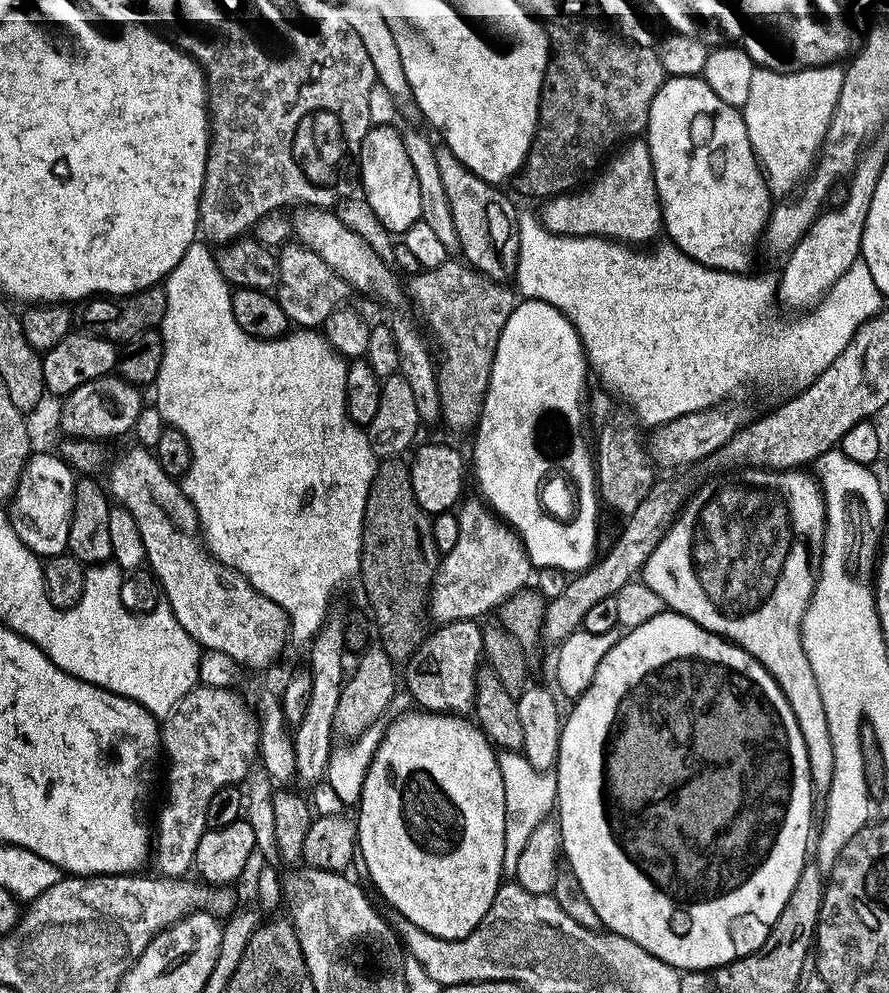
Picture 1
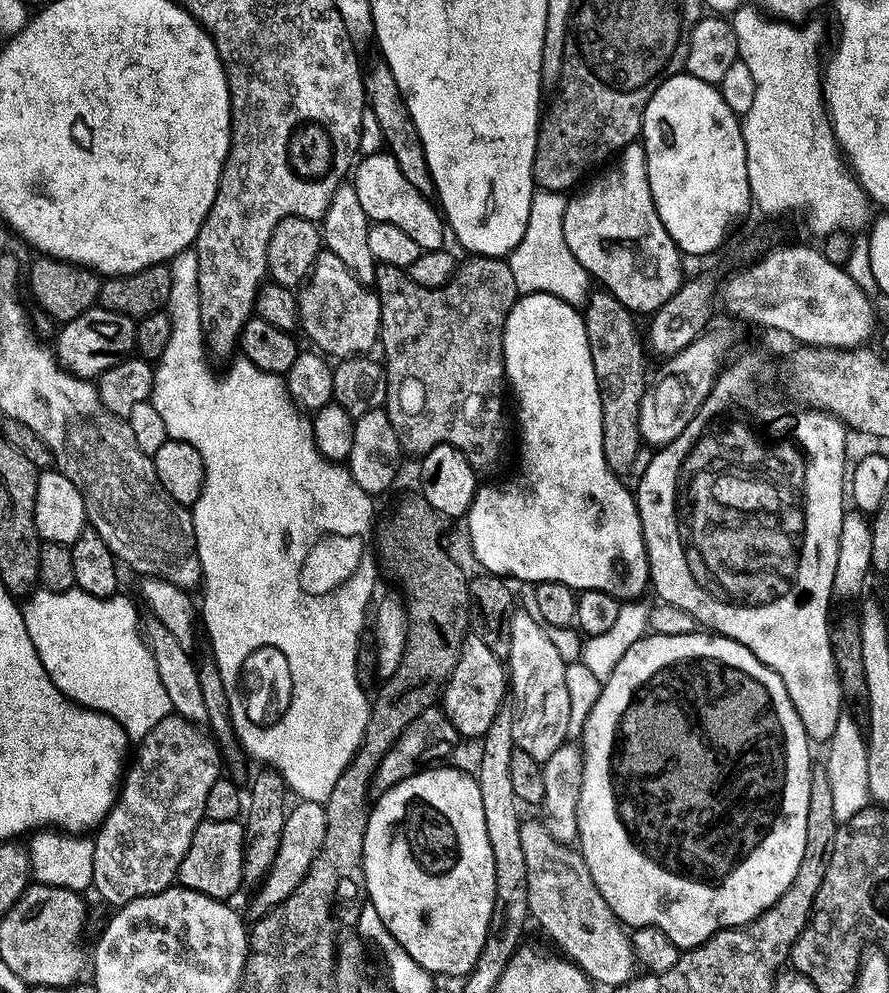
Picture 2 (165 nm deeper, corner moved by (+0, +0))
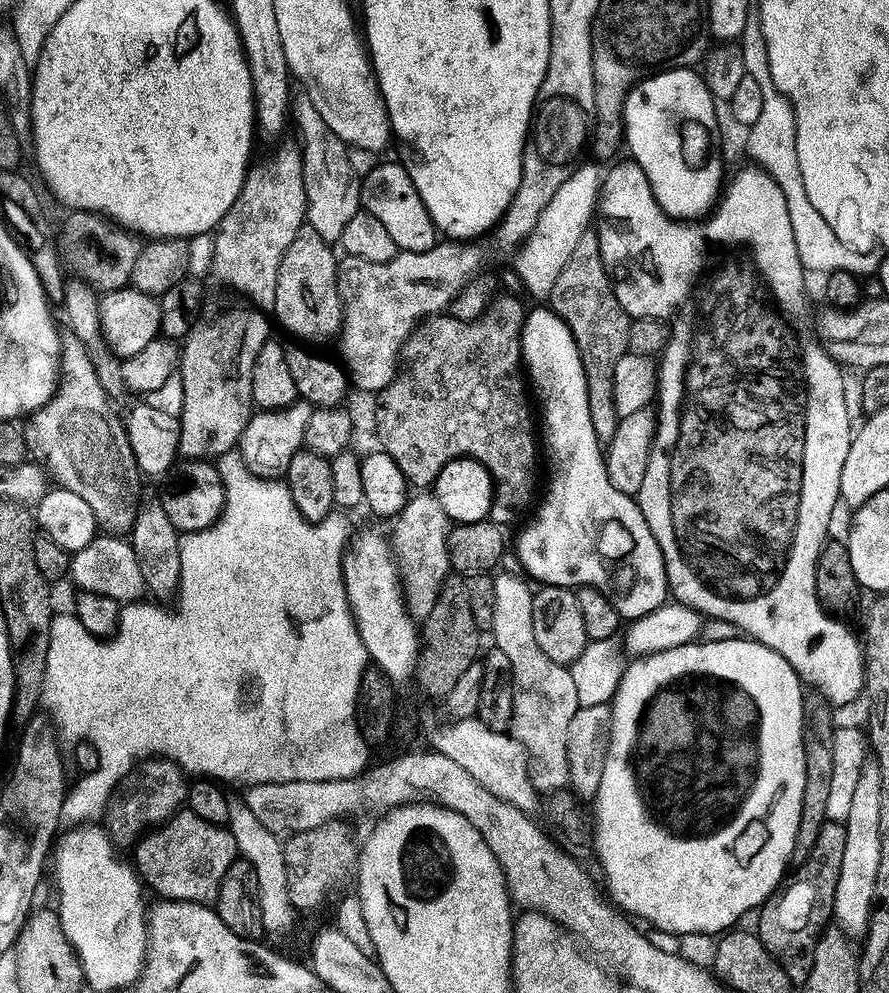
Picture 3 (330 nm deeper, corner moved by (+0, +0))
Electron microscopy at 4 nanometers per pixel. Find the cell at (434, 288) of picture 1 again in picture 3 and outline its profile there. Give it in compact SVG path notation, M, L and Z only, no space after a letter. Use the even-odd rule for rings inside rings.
M497 295L490 300L487 308L480 316L473 320L460 321L449 314L430 316L426 320L420 321L416 328L404 343L404 348L400 352L400 359L396 370L396 377L384 387L378 394L380 400L376 404L376 436L380 439L379 447L398 464L398 468L405 475L406 480L413 489L424 490L435 485L438 474L446 462L456 460L460 456L469 456L471 460L476 460L485 470L492 475L494 485L494 496L498 501L493 503L490 519L495 524L509 526L516 520L519 512L529 511L528 503L532 500L532 491L536 488L536 436L538 440L538 428L532 425L532 408L528 405L528 396L524 393L526 386L526 376L522 371L522 359L520 352L520 335L523 332L523 324L526 315L526 307L516 296Z

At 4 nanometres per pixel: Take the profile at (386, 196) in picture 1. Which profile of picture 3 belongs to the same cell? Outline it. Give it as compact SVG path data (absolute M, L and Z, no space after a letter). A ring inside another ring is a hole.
M399 162L393 164L377 163L376 168L370 170L360 181L360 203L363 211L374 214L382 226L386 226L386 231L390 233L390 238L394 238L397 249L401 252L425 252L430 250L438 242L438 229L430 218L422 198L418 198L418 190L414 190L414 182L410 182L410 174L406 174L404 165Z

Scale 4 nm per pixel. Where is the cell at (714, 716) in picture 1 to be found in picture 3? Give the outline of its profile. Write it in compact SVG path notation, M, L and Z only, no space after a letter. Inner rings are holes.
M751 638L683 644L649 656L635 657L631 663L632 665L629 663L623 669L616 694L610 701L610 746L606 754L606 766L602 766L602 786L598 786L594 801L595 855L598 860L600 856L604 876L608 879L608 888L612 891L611 899L625 913L633 917L641 916L642 919L649 920L647 923L651 927L673 932L681 938L687 938L691 932L723 933L731 929L735 925L732 923L742 919L751 908L759 909L781 887L780 879L788 868L788 859L796 852L802 794L806 786L802 746L805 689L800 675L793 670L790 662L786 662L786 658L782 658L782 654Z

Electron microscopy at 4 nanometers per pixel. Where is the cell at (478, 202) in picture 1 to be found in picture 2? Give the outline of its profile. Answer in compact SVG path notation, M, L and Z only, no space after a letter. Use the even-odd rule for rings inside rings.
M375 58L367 62L363 69L364 93L367 96L366 107L374 110L374 118L378 118L378 127L382 129L384 148L398 162L398 170L406 174L406 182L425 194L433 191L432 175L426 166L424 147L418 138L418 130L410 118L410 110L398 90L398 82L394 82L394 74L383 58Z

